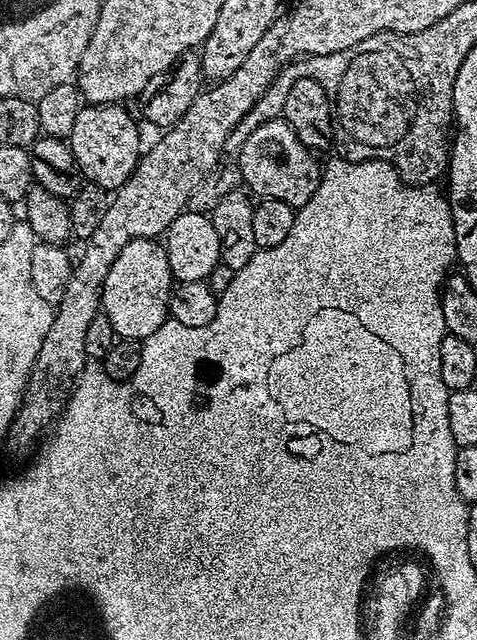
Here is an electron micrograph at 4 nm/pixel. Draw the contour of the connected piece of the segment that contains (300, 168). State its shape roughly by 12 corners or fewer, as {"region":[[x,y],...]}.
{"region":[[286,121],[242,138],[239,175],[256,198],[296,211],[321,161]]}

